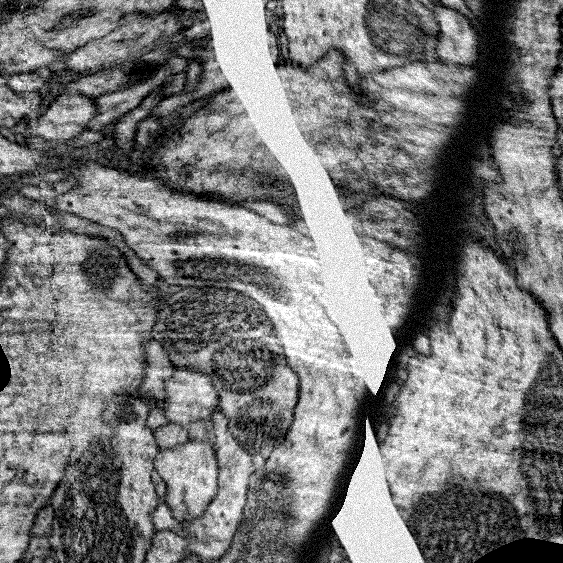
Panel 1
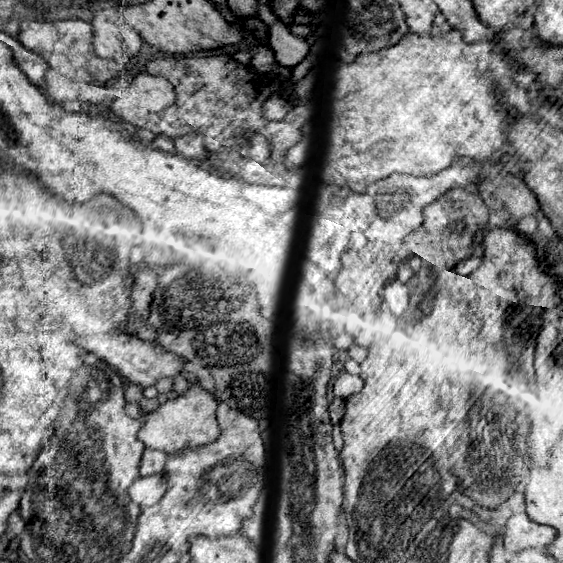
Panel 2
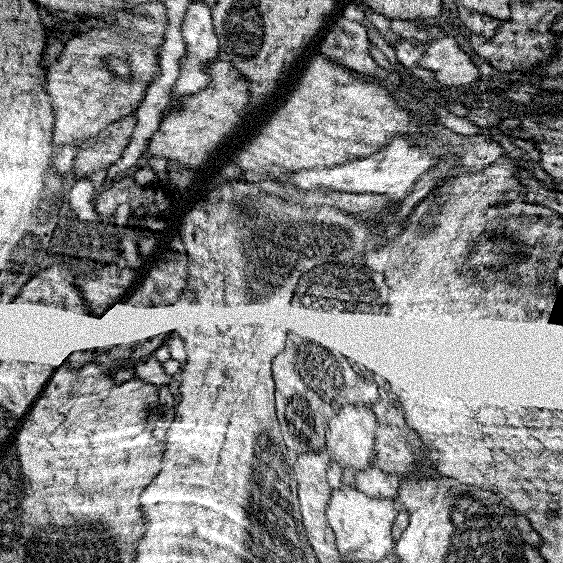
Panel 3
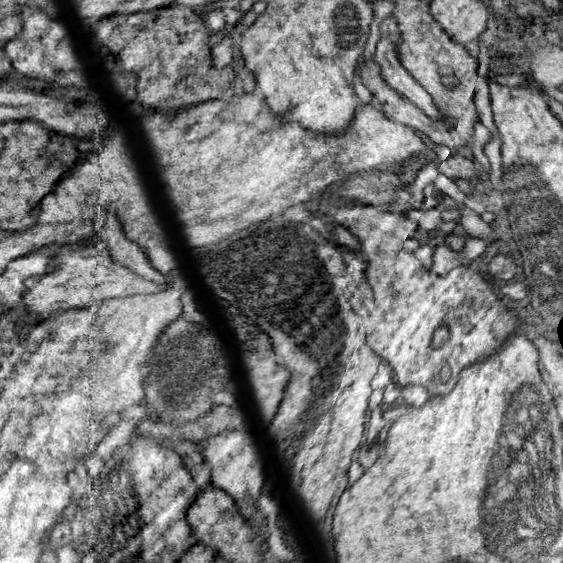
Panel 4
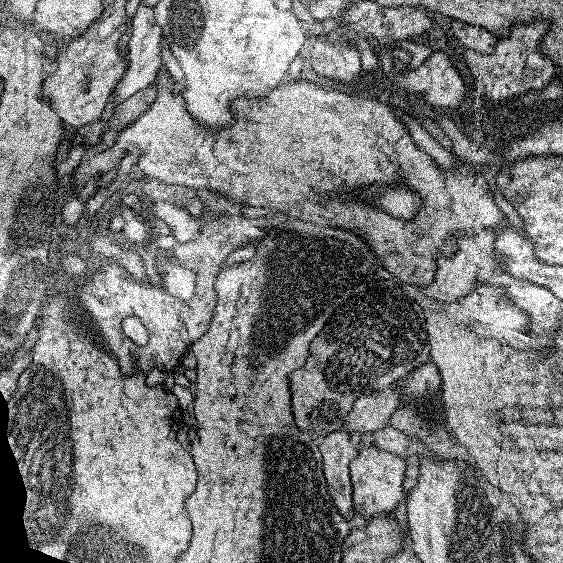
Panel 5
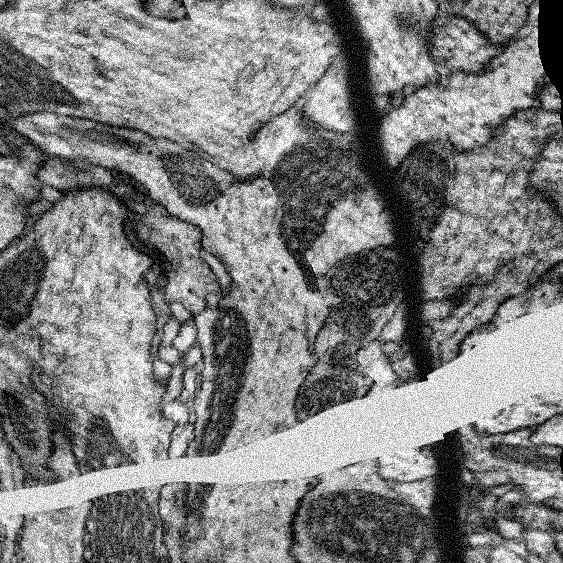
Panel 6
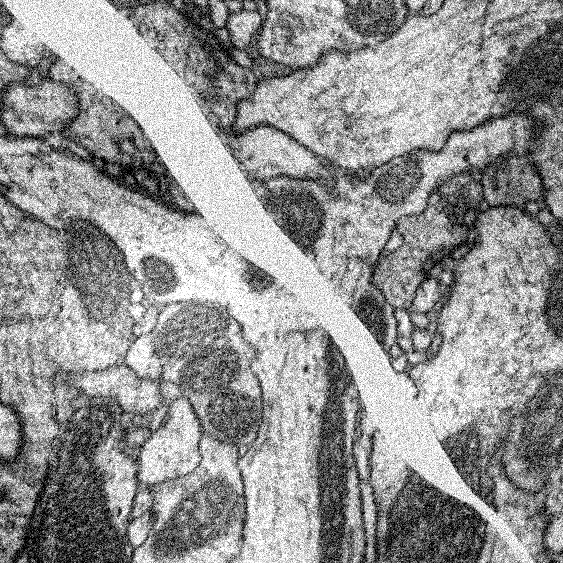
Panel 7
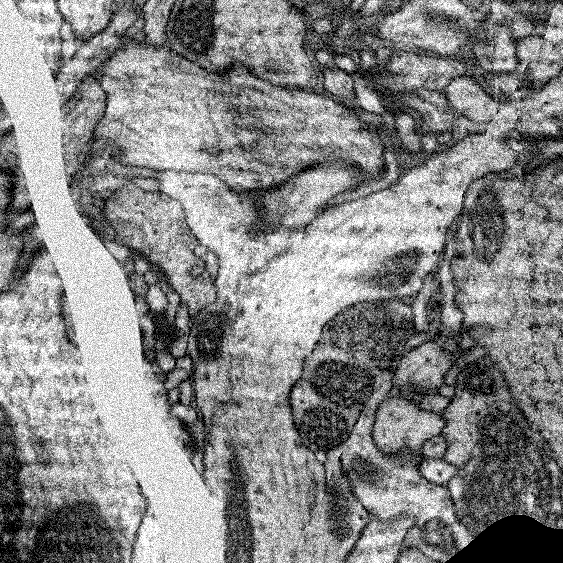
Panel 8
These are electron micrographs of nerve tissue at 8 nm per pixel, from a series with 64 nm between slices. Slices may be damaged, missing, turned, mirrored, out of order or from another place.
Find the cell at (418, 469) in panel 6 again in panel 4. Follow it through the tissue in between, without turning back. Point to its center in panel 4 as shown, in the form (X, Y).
(237, 460)

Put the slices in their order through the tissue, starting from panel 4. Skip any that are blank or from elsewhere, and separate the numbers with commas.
4, 5, 3, 1, 8, 2, 7, 6

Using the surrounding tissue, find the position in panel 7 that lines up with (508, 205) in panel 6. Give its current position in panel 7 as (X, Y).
(8, 276)

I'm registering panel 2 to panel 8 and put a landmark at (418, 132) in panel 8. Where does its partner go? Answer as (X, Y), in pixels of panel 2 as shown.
(176, 125)

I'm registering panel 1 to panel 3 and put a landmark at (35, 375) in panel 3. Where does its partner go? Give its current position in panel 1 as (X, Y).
(503, 337)

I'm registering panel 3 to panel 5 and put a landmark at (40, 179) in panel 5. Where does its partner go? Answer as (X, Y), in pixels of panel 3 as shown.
(49, 156)

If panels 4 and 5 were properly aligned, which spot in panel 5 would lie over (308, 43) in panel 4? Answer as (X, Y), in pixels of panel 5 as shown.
(228, 41)

